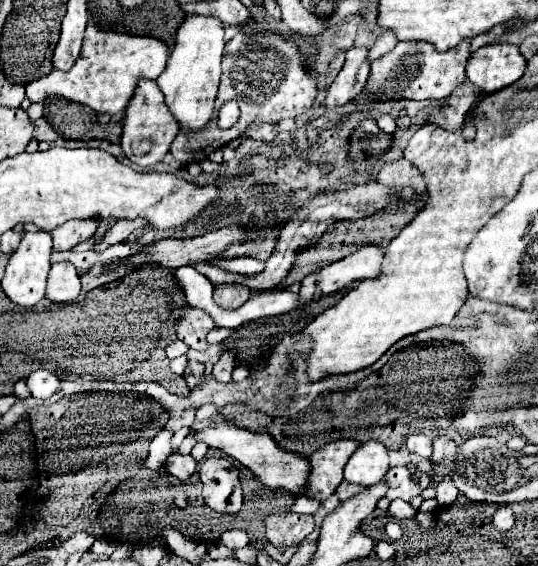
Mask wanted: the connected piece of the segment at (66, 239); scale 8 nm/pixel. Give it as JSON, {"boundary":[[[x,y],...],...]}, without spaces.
{"boundary":[[[68,221],[60,225],[54,235],[54,251],[72,251],[78,243],[90,239],[94,231],[98,229],[98,223],[84,223],[84,221]]]}

